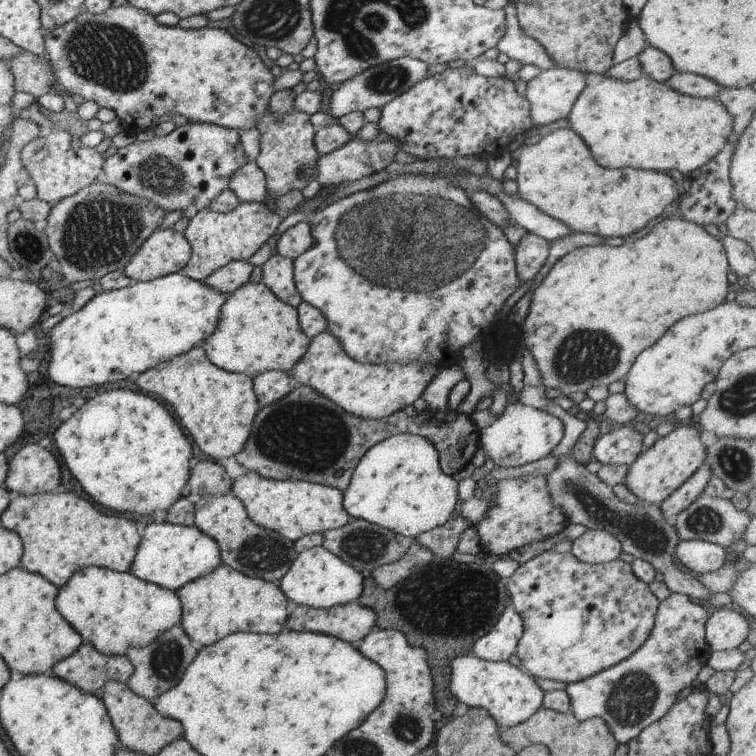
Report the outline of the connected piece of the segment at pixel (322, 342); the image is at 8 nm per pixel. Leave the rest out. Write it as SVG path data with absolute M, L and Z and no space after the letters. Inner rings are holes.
M323 331L311 338L305 354L291 370L301 385L314 388L345 412L359 418L380 419L412 404L441 369L433 361L423 365L417 361L407 364L360 363L346 355L336 336Z

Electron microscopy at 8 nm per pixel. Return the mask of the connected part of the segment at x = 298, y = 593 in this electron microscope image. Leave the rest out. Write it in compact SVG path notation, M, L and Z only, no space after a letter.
M321 545L301 551L290 563L289 570L280 578L277 585L290 604L305 605L314 609L328 609L363 598L361 573L335 556Z

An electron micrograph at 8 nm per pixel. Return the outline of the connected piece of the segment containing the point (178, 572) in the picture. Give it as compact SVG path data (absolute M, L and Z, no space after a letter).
M153 522L144 528L128 572L139 580L175 592L185 583L208 575L220 564L220 550L217 543L197 527Z

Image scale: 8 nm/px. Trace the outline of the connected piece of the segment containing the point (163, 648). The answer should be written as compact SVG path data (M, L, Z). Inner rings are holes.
M173 626L171 630L167 630L163 636L158 636L151 644L126 650L125 656L133 665L133 674L127 680L127 686L137 696L143 697L153 704L163 692L177 686L185 668L193 662L195 654L197 654L197 648L193 648L191 640L185 636L181 626Z

